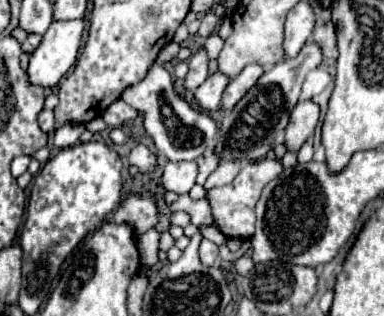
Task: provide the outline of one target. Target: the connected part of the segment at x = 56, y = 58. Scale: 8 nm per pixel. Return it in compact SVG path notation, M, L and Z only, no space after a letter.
M83 19L53 21L41 45L31 53L29 81L39 87L55 87L77 61L83 33Z

